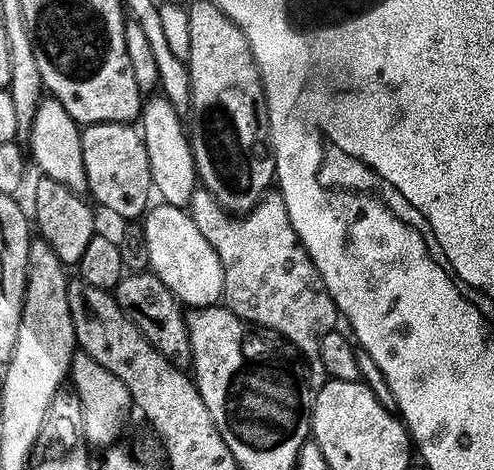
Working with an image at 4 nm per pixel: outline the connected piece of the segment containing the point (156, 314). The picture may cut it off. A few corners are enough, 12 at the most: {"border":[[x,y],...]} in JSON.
{"border":[[125,273],[124,315],[181,368],[192,349],[185,311],[157,274]]}

